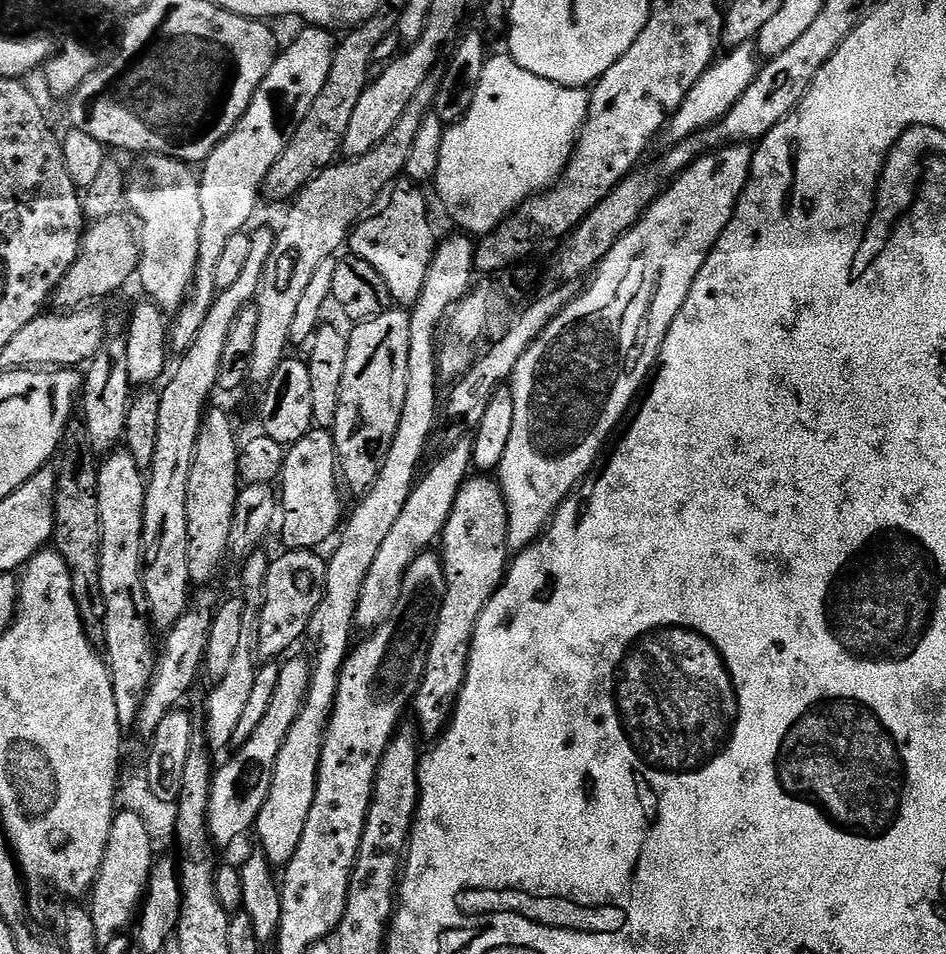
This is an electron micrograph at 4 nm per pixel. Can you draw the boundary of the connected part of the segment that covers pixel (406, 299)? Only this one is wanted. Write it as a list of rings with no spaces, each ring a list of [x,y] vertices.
[[[407,178],[397,180],[379,205],[380,212],[373,211],[365,216],[352,229],[347,243],[351,255],[370,262],[370,266],[382,274],[382,280],[390,286],[393,301],[405,310],[411,309],[422,294],[438,243],[438,235],[428,217],[428,200],[420,188],[423,187],[419,183]]]

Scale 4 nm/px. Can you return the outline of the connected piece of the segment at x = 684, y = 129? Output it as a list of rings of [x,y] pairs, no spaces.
[[[751,47],[733,48],[724,55],[713,63],[706,74],[702,74],[702,78],[698,78],[696,85],[688,91],[684,105],[676,111],[675,116],[671,117],[670,132],[672,128],[676,138],[690,136],[693,132],[699,132],[721,120],[732,108],[734,102],[742,96],[746,86],[750,86],[750,82],[756,77],[758,56]]]

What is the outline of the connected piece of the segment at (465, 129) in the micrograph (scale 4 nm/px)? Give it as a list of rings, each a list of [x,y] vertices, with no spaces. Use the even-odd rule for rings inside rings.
[[[507,54],[489,55],[482,70],[482,78],[478,82],[478,90],[474,94],[474,102],[470,102],[470,110],[460,119],[459,124],[449,124],[445,127],[442,138],[442,154],[438,154],[438,170],[434,187],[436,187],[437,194],[440,195],[441,202],[444,203],[445,210],[452,215],[453,222],[460,227],[457,229],[479,237],[487,236],[502,221],[507,220],[524,201],[555,185],[568,166],[568,159],[572,157],[572,149],[576,147],[576,137],[579,136],[588,117],[588,97],[589,93],[584,88],[568,88],[564,84],[555,84],[546,78],[540,78],[538,74],[530,74],[530,70],[522,70],[522,66],[518,66],[518,62],[514,62],[512,57]]]

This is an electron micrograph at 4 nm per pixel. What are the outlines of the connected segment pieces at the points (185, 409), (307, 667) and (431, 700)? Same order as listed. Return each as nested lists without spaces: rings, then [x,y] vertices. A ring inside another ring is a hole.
[[[260,228],[257,232],[251,233],[252,241],[250,242],[250,258],[246,262],[246,267],[242,269],[242,278],[234,281],[234,286],[223,289],[217,295],[216,299],[212,301],[212,309],[206,314],[206,322],[202,322],[202,327],[198,329],[198,338],[194,338],[194,342],[188,348],[188,351],[179,357],[180,365],[176,368],[176,373],[172,377],[167,377],[168,385],[162,388],[160,392],[160,401],[158,402],[158,446],[154,446],[154,462],[151,468],[146,472],[146,487],[144,489],[144,529],[142,530],[142,542],[144,543],[144,603],[146,605],[147,615],[150,617],[151,623],[161,630],[167,630],[178,622],[178,618],[182,618],[182,614],[189,611],[190,604],[188,604],[188,588],[193,587],[192,579],[190,578],[190,566],[188,565],[188,535],[186,534],[186,486],[190,486],[190,466],[194,464],[194,446],[198,446],[198,430],[204,421],[204,413],[209,407],[212,392],[217,391],[216,383],[218,382],[218,374],[220,373],[220,363],[226,354],[226,346],[228,339],[232,333],[234,322],[238,318],[238,314],[243,308],[249,307],[255,301],[256,291],[262,282],[262,270],[266,266],[266,258],[270,258],[270,250],[276,241],[276,232],[273,229]]]
[[[295,656],[288,658],[293,660],[285,659],[279,665],[278,686],[274,686],[274,698],[270,698],[270,708],[266,710],[262,722],[258,722],[258,727],[252,731],[248,741],[235,749],[236,756],[230,757],[221,768],[217,767],[213,771],[208,803],[208,834],[217,849],[230,847],[239,836],[247,832],[249,835],[255,829],[258,814],[270,794],[278,750],[282,750],[282,742],[286,740],[294,718],[304,705],[312,677],[311,663]]]
[[[476,474],[465,480],[458,490],[458,498],[454,498],[454,506],[450,518],[446,522],[444,531],[438,541],[438,555],[444,563],[444,590],[440,597],[436,619],[431,637],[428,641],[428,653],[424,673],[416,691],[416,699],[410,708],[416,711],[415,727],[419,735],[439,737],[444,731],[456,702],[456,695],[464,685],[464,669],[468,667],[468,645],[472,643],[472,628],[478,622],[486,602],[500,588],[510,563],[510,549],[508,547],[508,511],[504,501],[504,491],[500,489],[495,479],[484,474]]]

